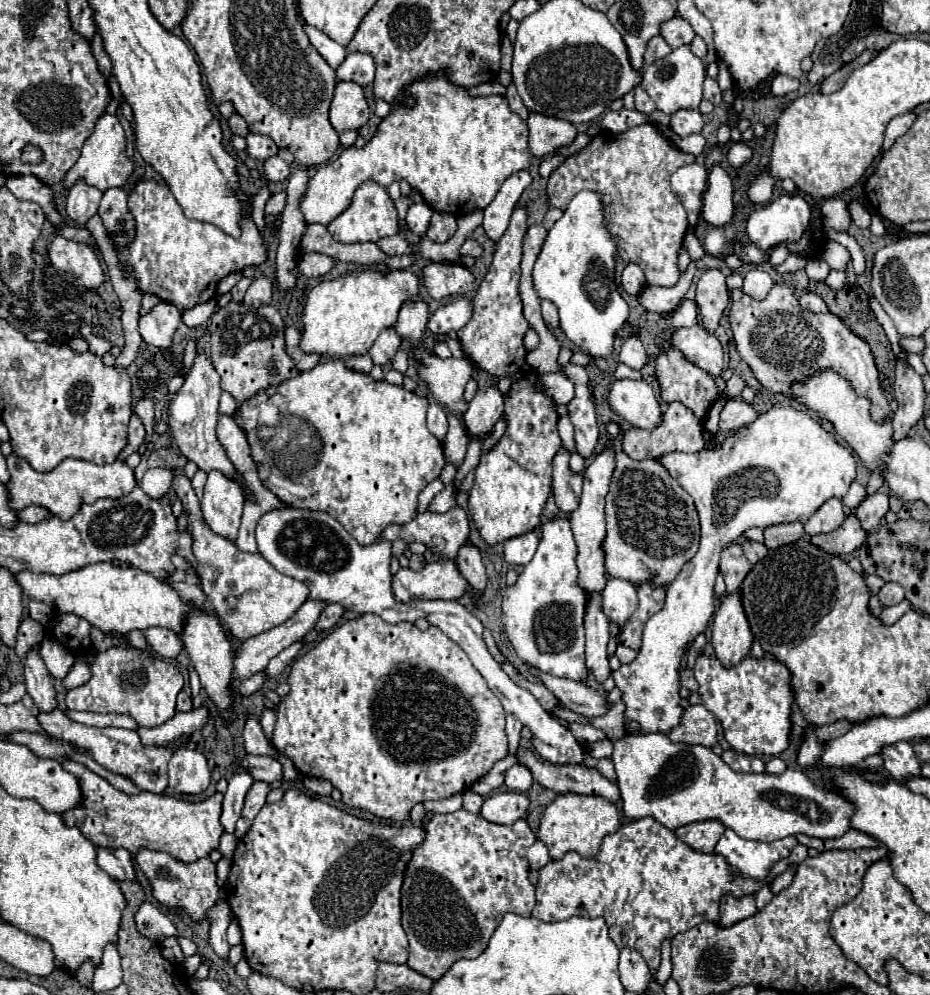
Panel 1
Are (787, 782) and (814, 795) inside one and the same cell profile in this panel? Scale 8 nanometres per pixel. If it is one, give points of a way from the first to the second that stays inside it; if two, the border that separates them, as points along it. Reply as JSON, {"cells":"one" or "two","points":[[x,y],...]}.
{"cells":"one","points":[[800,791]]}

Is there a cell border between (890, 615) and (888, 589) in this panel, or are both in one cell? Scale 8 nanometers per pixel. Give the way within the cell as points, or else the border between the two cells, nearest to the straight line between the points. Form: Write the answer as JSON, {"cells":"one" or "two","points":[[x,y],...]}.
{"cells":"two","points":[[884,607],[895,606],[895,604],[899,604],[899,602],[902,602],[905,599]]}

